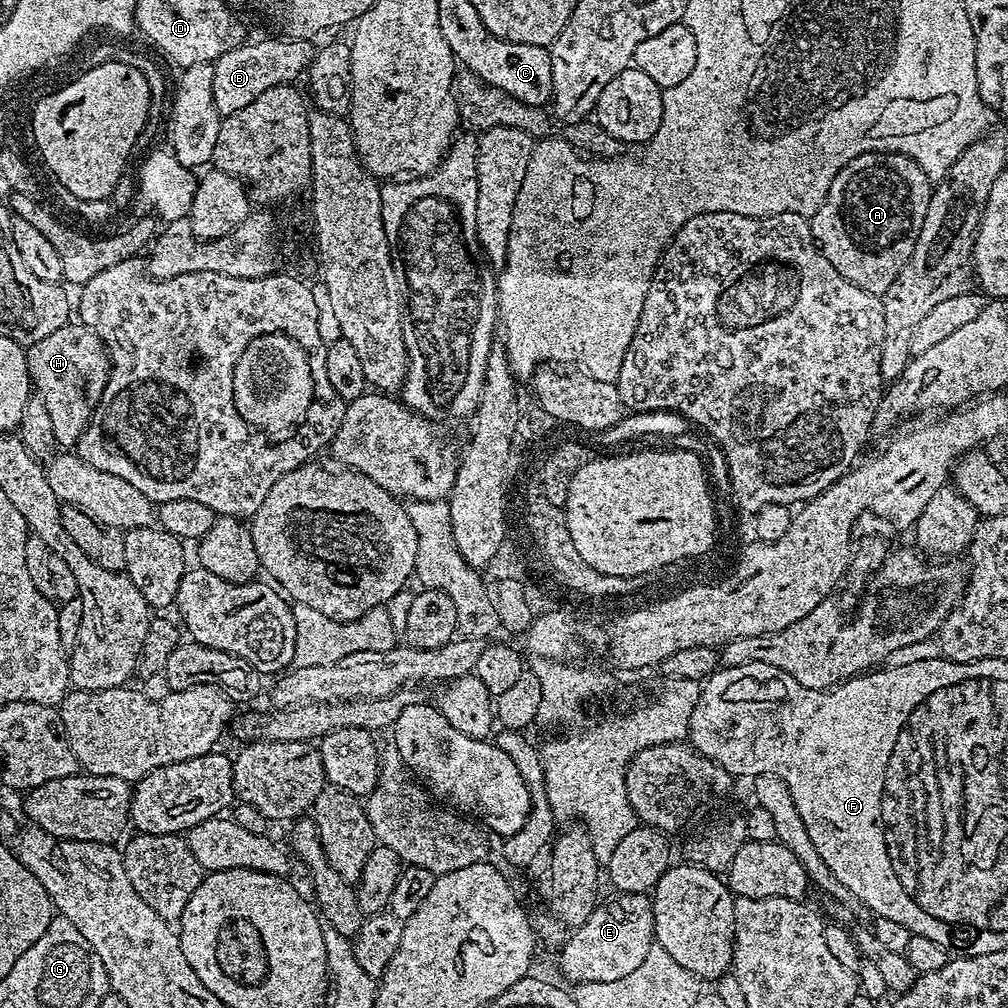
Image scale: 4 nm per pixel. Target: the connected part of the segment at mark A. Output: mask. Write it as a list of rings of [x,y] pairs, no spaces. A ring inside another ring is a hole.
[[[863,152],[861,156],[851,160],[838,173],[830,186],[830,190],[826,194],[824,205],[810,217],[812,236],[816,239],[816,244],[820,247],[821,254],[827,258],[830,266],[834,266],[834,270],[838,270],[838,274],[842,274],[842,278],[846,278],[846,282],[854,282],[854,286],[858,286],[875,296],[883,297],[884,292],[890,290],[890,286],[898,278],[898,274],[904,268],[907,268],[909,262],[912,260],[916,243],[922,234],[922,222],[926,222],[926,206],[930,206],[933,187],[933,181],[928,179],[928,176],[922,170],[922,166],[918,166],[918,162],[914,162],[906,154],[902,154],[901,152]]]

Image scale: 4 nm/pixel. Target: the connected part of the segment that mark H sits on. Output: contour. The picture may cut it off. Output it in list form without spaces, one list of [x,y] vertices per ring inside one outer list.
[[[69,322],[42,338],[42,342],[31,345],[27,358],[31,383],[46,402],[57,445],[64,450],[75,449],[112,373],[112,361],[108,359],[104,343],[86,325]]]

